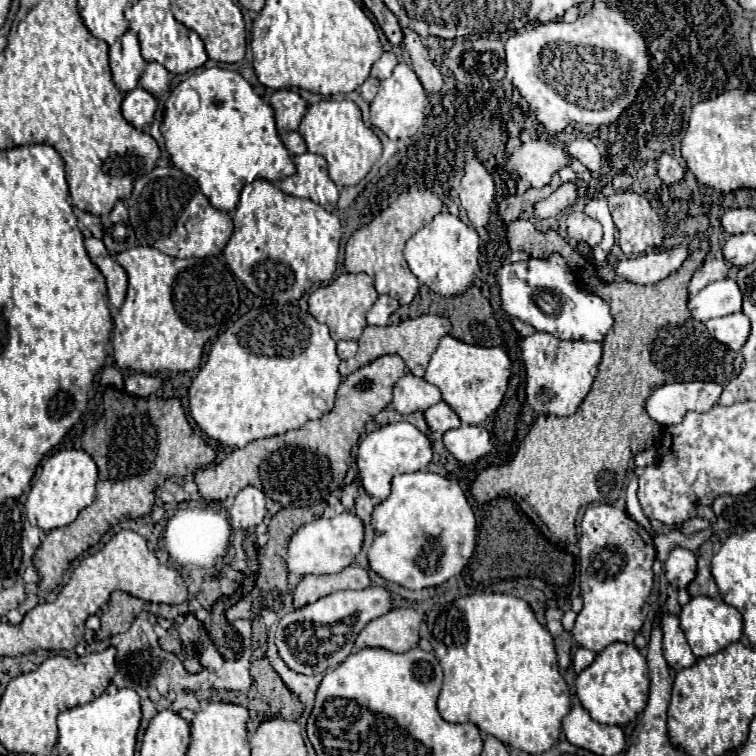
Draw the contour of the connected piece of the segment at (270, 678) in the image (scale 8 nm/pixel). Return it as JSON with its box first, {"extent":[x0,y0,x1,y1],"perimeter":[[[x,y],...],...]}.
{"extent":[246,617,304,733],"perimeter":[[[256,617],[252,621],[252,659],[250,659],[250,675],[254,679],[250,691],[246,693],[246,707],[252,709],[252,717],[250,717],[250,725],[248,725],[248,731],[254,733],[256,727],[264,721],[264,719],[286,719],[286,721],[296,721],[302,711],[304,711],[304,705],[300,705],[300,701],[296,699],[296,695],[292,695],[286,685],[282,683],[282,679],[276,675],[276,671],[270,667],[270,663],[264,659],[264,653],[266,653],[266,627],[262,623],[260,617]]]}

